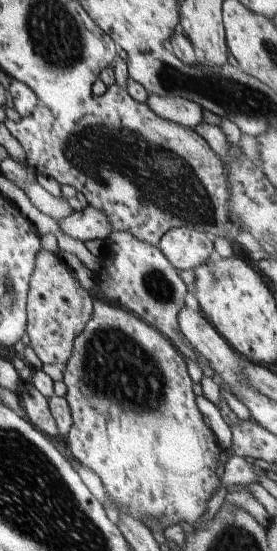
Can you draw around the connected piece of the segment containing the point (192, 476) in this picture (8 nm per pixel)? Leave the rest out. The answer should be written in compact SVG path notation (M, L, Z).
M99 297L93 300L91 319L74 340L72 354L65 366L66 370L63 372L63 382L67 386L67 395L65 397L71 408L73 423L63 442L70 448L70 452L72 452L76 460L91 468L101 478L109 502L119 512L129 513L133 517L140 519L144 524L147 518L162 519L164 526L149 526L150 530L163 529L164 531L169 525L178 524L179 522L192 523L200 516L203 516L207 509L207 500L211 498L211 494L220 484L220 480L216 477L216 469L219 466L217 458L220 456L220 448L218 448L214 432L206 424L206 420L204 420L204 416L195 402L196 395L192 387L193 381L186 370L184 356L176 350L174 344L158 329L151 327L147 322L140 319L138 315Z

